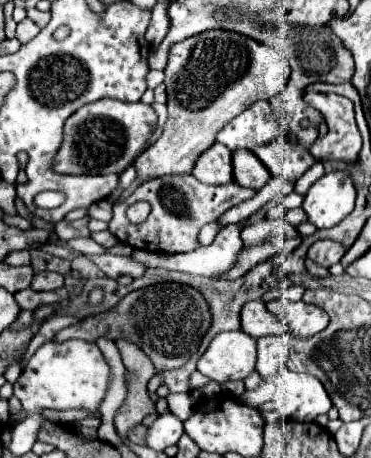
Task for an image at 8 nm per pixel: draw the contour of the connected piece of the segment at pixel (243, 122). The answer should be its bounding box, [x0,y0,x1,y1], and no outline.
[217,101,279,151]

